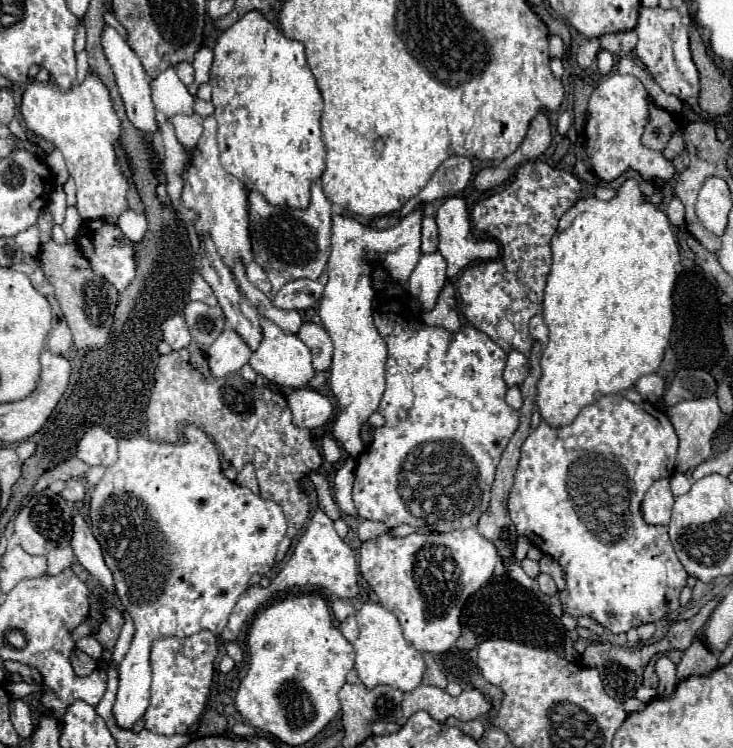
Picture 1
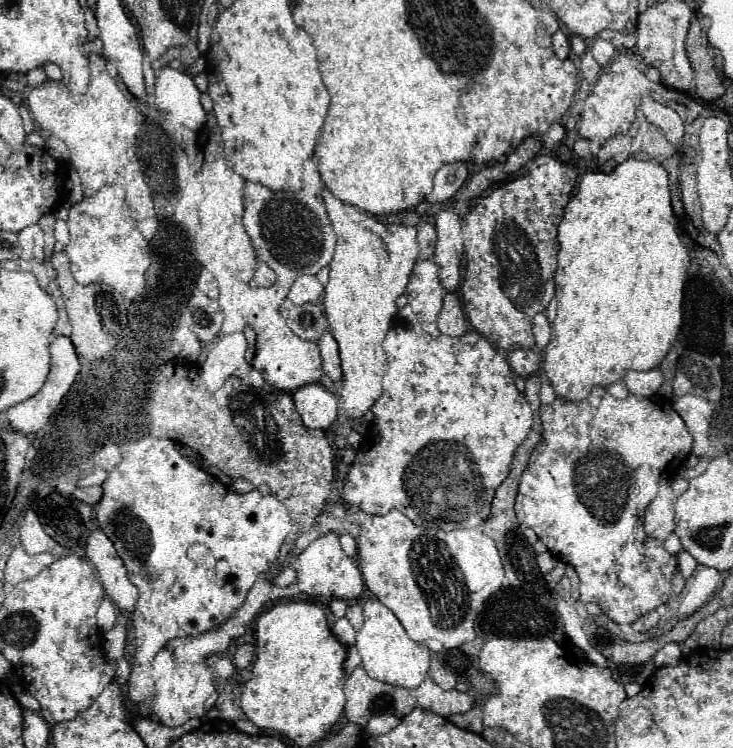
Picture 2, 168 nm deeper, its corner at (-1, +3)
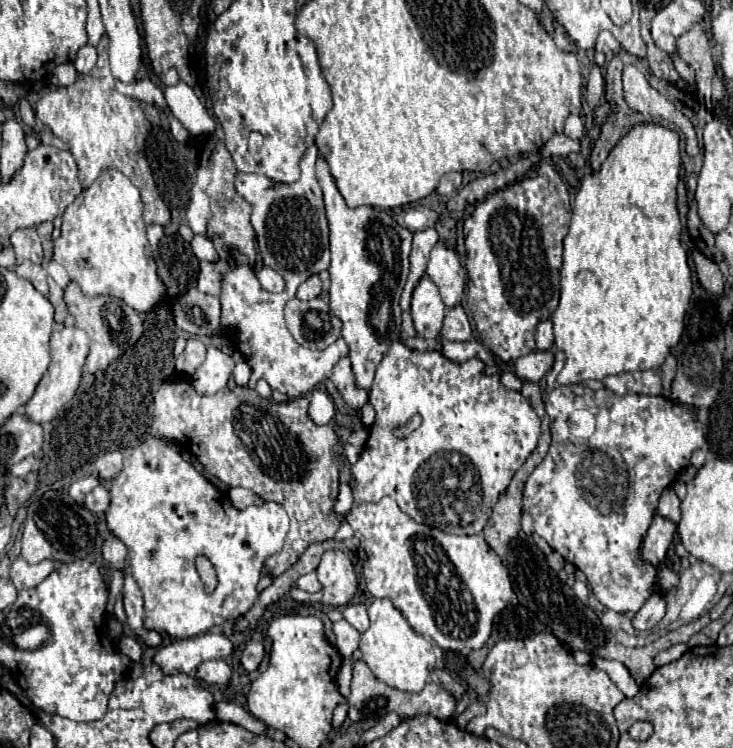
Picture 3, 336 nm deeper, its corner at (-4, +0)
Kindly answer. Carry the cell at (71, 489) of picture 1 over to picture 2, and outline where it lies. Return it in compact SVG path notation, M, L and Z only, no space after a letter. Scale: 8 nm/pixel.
M87 486L87 488L75 488L73 496L81 502L87 502L87 504L97 504L99 498L101 498L101 488L99 486Z

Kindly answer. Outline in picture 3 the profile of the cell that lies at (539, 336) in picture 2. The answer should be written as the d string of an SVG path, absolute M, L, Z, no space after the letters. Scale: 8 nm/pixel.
M540 321L536 327L536 347L540 351L550 351L554 347L554 333L552 333L552 321Z

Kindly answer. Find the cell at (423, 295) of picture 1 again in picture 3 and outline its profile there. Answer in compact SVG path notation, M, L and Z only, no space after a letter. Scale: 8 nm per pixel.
M424 275L412 293L412 319L420 337L434 339L440 333L444 309L438 287Z

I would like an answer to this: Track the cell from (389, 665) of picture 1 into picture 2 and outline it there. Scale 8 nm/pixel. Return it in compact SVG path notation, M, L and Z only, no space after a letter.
M371 596L365 602L363 614L365 614L365 624L357 632L355 646L363 658L361 666L365 668L365 672L371 678L387 682L387 684L397 684L403 688L417 688L427 678L427 670L431 664L431 654L427 646L413 642L407 636L401 622L397 620L397 616L389 608L385 608L375 596Z

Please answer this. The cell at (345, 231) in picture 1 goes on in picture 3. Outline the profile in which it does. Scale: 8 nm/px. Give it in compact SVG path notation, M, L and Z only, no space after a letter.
M318 157L316 163L316 177L320 181L322 193L324 193L324 205L326 205L326 217L330 223L330 251L332 251L332 263L330 263L330 309L332 313L342 321L342 339L346 341L352 361L352 371L356 375L356 385L364 391L370 391L374 371L382 361L384 351L400 339L400 293L404 289L408 271L410 271L410 249L412 249L412 233L406 227L400 227L390 213L370 207L346 207L342 195L336 189L336 183L328 171L328 165L322 157Z

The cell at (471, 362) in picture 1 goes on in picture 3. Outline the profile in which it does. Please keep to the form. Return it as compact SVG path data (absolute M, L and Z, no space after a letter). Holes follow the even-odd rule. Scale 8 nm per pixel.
M402 339L388 347L370 389L376 421L370 427L370 437L358 463L352 465L350 487L354 505L392 497L406 515L416 519L416 523L436 527L444 533L474 535L484 529L496 505L496 497L508 487L510 479L536 449L540 439L540 419L530 401L520 391L510 391L502 385L500 369L494 375L486 375L484 367L486 363L480 357L456 363L440 351L410 349ZM414 415L422 417L422 425L412 431L410 437L396 437L394 431L406 425Z

